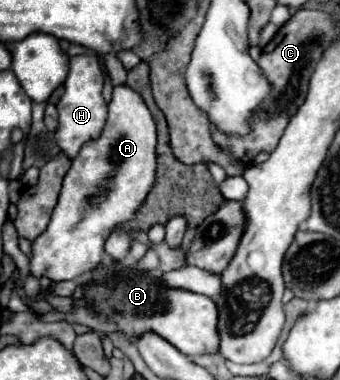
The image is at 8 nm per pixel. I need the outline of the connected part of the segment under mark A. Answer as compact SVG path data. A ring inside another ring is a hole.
M129 85L113 87L109 117L101 135L97 139L87 141L73 159L73 165L63 179L63 189L59 195L59 203L51 215L51 223L47 231L33 241L31 273L35 277L47 275L51 281L77 279L79 275L95 269L101 263L103 245L111 235L111 231L123 227L135 217L137 209L143 205L145 197L155 185L155 171L157 171L155 147L157 147L157 129L153 115L145 105L143 97L137 91L133 91Z

